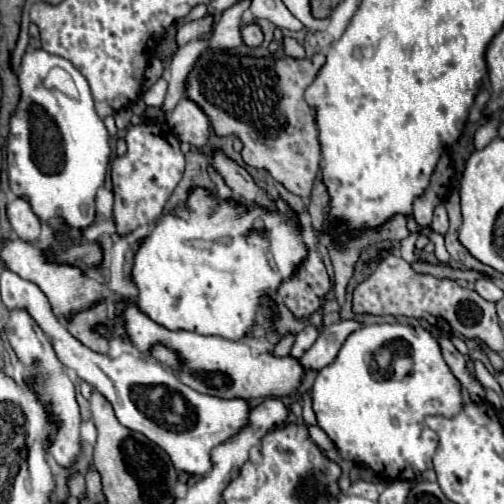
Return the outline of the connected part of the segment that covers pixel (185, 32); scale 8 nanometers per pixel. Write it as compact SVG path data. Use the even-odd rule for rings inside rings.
M204 15L202 19L196 19L196 21L186 21L178 33L176 33L176 43L178 45L186 45L188 41L194 41L194 39L200 39L204 37L206 33L212 31L212 25L214 25L214 17L212 15Z

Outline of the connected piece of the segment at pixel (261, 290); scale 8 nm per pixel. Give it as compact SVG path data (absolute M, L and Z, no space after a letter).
M192 189L186 207L190 219L180 219L168 213L142 241L132 269L134 283L140 291L136 303L150 319L166 329L188 329L226 339L244 339L256 323L258 305L268 303L268 293L276 293L278 283L288 279L294 273L294 267L306 257L298 225L296 221L284 223L286 219L278 211L266 213L254 205L246 205L246 215L234 215L230 203L222 203L204 189Z

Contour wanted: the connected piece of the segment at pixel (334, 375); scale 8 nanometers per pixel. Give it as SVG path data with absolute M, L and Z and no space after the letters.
M376 323L350 333L336 359L318 371L312 385L312 407L318 425L336 443L346 461L366 463L388 481L406 481L432 469L438 435L424 425L424 417L442 415L450 419L458 415L462 411L462 393L460 381L452 375L442 357L438 339L430 331L420 325Z

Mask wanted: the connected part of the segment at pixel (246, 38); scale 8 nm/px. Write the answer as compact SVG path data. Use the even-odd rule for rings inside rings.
M248 23L242 29L242 43L246 47L260 47L262 41L264 41L264 33L262 33L262 29L260 29L258 23Z

